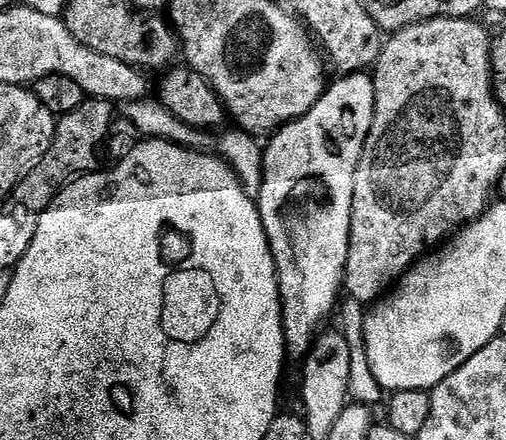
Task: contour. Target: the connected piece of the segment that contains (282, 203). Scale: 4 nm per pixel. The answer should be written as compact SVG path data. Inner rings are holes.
M370 73L345 74L336 79L324 90L321 100L313 104L310 112L270 135L268 142L271 143L266 143L263 152L263 183L257 195L257 205L279 277L287 352L296 360L306 358L324 329L323 321L334 310L336 313L344 289L343 274L347 270L353 212L353 184L375 115L375 79Z

